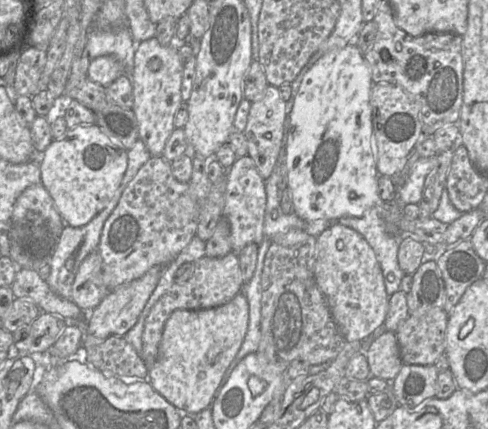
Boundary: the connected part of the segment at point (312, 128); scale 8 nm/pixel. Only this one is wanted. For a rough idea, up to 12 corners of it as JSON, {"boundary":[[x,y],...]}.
{"boundary":[[350,43],[286,101],[286,182],[306,221],[378,194],[371,72]]}

